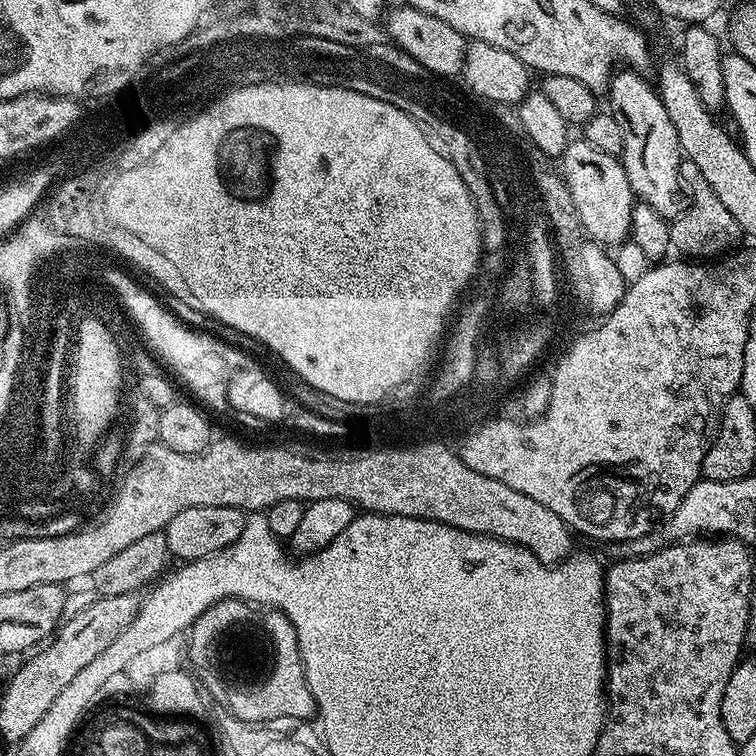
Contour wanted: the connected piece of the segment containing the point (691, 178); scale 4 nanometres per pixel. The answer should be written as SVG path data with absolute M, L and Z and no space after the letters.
M686 158L681 159L679 164L679 180L681 189L686 191L688 205L680 216L675 217L669 228L671 230L672 248L679 255L686 258L711 259L733 251L742 240L743 232L735 221L734 216L726 206L719 201L717 194L711 189L710 184L702 175L694 162Z

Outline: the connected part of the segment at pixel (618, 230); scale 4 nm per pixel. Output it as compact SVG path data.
M582 138L573 139L562 157L562 177L574 200L580 227L601 246L620 244L629 239L632 231L632 207L638 203L632 194L630 178L626 178L623 163L617 157L590 146Z

